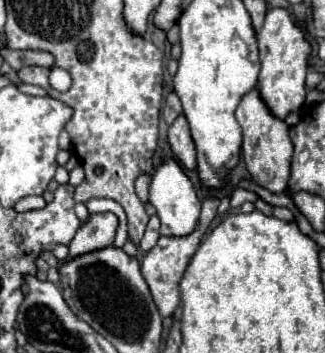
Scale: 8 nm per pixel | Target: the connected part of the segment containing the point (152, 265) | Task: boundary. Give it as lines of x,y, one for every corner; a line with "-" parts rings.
205,198
203,200
203,210
201,210
201,218
199,218
197,230
193,234
189,234
189,236
183,236
183,238
167,238
167,236
161,236
159,242
157,242
157,246
153,250
149,250
145,254
145,258
143,258
143,262
141,262
141,274
143,274
143,278
145,278
147,286
149,286
151,296
153,296
153,300
155,300
155,304
157,304
157,308
159,308
159,312
161,312
163,318
165,316
171,316
175,312
175,308
179,306
179,302
181,302
179,282
183,278
183,272
185,272
191,256
199,248
201,238
203,238
203,234
205,234
205,230
209,226
209,222
215,218
217,206
219,206
219,200

